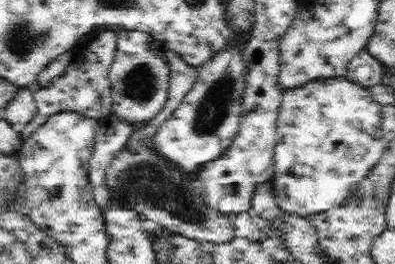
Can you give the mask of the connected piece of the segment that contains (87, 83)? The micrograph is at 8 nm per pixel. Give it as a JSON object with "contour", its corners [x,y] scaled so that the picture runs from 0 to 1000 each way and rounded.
{"contour":[[[258,117],[246,144],[230,152],[205,189],[200,212],[182,227],[170,250],[162,280],[139,295],[132,311],[101,322],[96,345],[86,345],[86,371],[99,405],[99,428],[86,443],[81,466],[53,485],[56,515],[76,515],[96,481],[104,481],[137,436],[147,428],[203,428],[208,439],[228,443],[253,458],[258,447],[284,432],[286,345],[276,292],[276,254],[289,235],[296,163],[296,121]]]}

